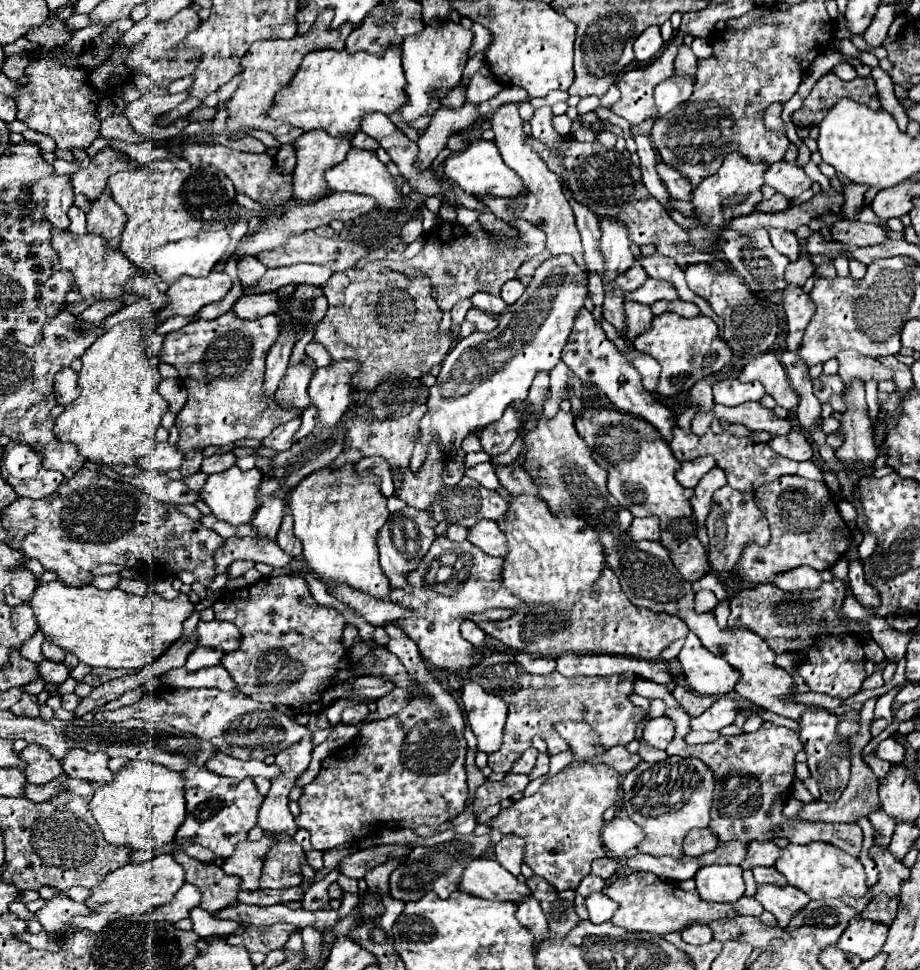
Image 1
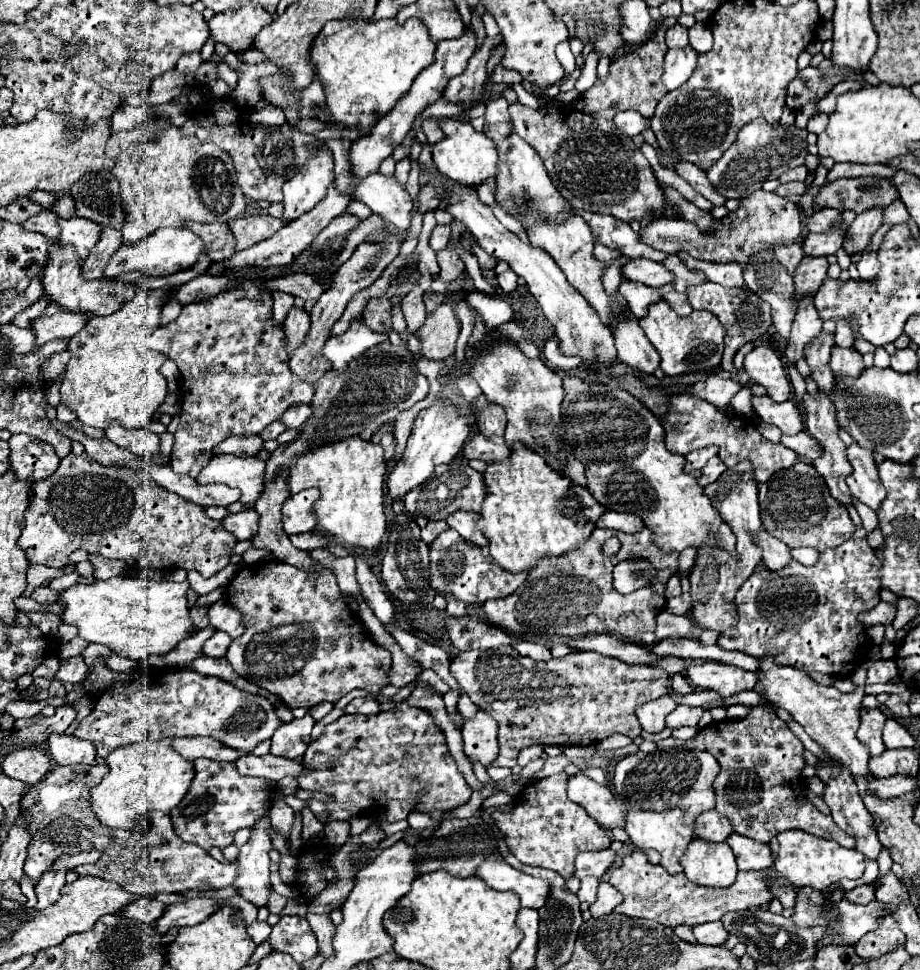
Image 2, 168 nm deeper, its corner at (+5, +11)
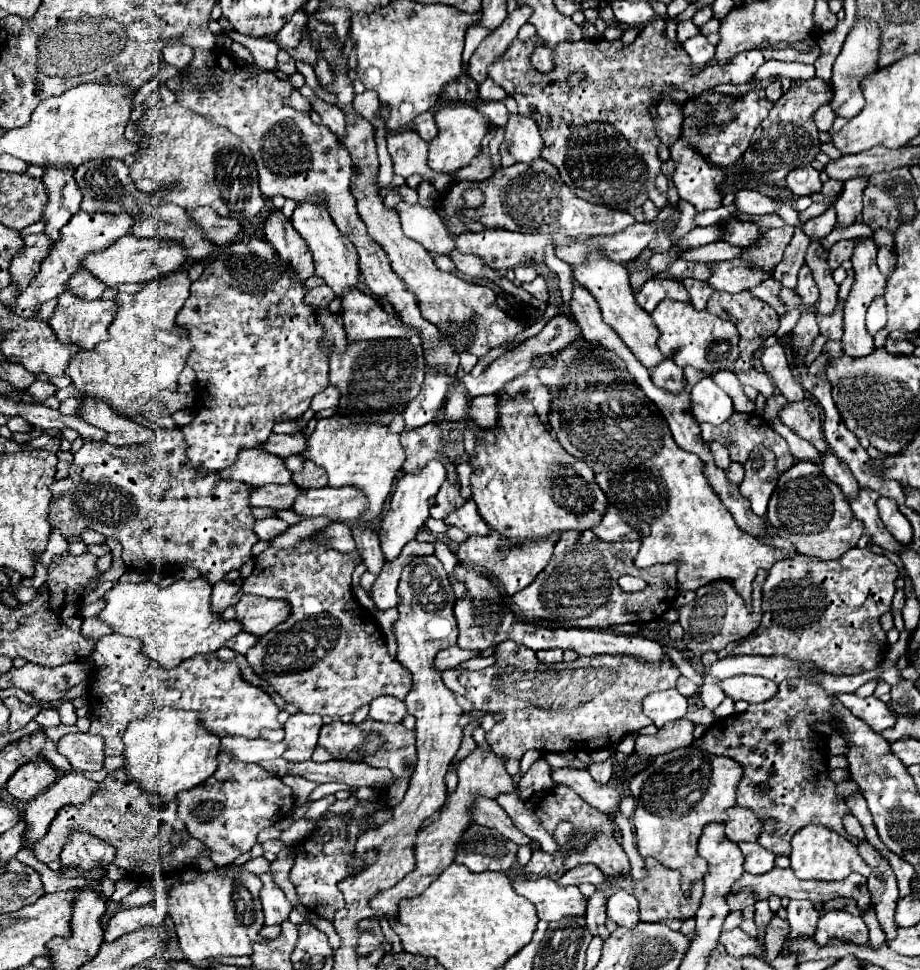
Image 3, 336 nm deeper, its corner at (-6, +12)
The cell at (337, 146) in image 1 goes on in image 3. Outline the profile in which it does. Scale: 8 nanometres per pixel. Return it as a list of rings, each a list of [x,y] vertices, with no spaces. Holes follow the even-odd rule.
[[[299,202],[299,206],[295,208],[295,212],[291,216],[291,224],[299,232],[299,236],[305,240],[305,244],[309,246],[309,252],[315,260],[315,274],[321,276],[333,288],[333,292],[337,296],[339,296],[339,292],[343,292],[343,288],[353,288],[359,282],[357,280],[359,266],[357,266],[355,248],[335,228],[325,202]]]

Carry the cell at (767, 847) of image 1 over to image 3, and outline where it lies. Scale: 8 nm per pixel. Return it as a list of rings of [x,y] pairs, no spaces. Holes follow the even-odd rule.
[[[741,842],[739,848],[745,856],[745,870],[749,874],[763,874],[763,872],[769,872],[775,866],[775,854],[765,850],[761,844]]]

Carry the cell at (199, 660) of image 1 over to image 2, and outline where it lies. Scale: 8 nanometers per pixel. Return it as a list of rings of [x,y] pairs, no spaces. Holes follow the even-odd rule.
[[[216,631],[202,647],[202,653],[208,657],[224,657],[228,651],[228,645],[232,643],[232,639],[228,637],[228,633]]]

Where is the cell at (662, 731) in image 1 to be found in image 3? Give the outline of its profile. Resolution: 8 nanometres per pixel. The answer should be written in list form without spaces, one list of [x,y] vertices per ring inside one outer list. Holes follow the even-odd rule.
[[[677,690],[655,692],[643,700],[643,712],[657,728],[663,728],[667,722],[679,720],[687,714],[687,698]]]

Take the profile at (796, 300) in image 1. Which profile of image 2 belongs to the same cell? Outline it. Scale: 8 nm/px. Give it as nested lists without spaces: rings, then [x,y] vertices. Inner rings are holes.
[[[804,257],[800,267],[796,269],[794,283],[796,283],[796,301],[800,301],[804,295],[814,295],[816,289],[826,279],[828,261],[826,257]]]

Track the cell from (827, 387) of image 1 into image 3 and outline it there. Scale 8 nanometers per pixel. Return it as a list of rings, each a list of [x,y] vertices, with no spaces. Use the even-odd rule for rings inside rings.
[[[837,306],[833,316],[817,316],[821,334],[827,340],[839,340],[843,336],[843,310]]]

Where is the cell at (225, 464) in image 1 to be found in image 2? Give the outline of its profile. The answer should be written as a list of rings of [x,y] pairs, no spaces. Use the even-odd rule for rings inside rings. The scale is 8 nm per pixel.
[[[252,435],[252,437],[230,437],[222,441],[214,449],[214,453],[230,453],[236,457],[256,457],[262,449],[264,449],[264,441],[260,439],[260,435]]]

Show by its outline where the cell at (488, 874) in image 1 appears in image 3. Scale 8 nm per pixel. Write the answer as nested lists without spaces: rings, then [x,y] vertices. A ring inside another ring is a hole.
[[[527,874],[515,876],[511,886],[519,896],[525,896],[535,904],[541,920],[551,922],[561,920],[567,914],[585,914],[587,898],[577,886],[561,886],[549,876],[531,878]]]

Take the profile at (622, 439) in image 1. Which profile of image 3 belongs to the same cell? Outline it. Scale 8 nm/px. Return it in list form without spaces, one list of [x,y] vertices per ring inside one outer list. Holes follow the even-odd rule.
[[[589,344],[569,346],[561,354],[557,354],[555,368],[545,368],[543,372],[539,372],[539,380],[543,380],[543,384],[551,386],[551,392],[555,392],[555,400],[551,404],[551,428],[559,444],[569,454],[591,466],[597,484],[609,498],[611,506],[619,510],[629,510],[631,514],[639,514],[637,518],[645,520],[651,526],[651,536],[641,540],[641,550],[635,556],[635,566],[649,568],[657,562],[681,562],[677,570],[681,592],[697,590],[707,582],[725,578],[733,580],[735,590],[749,604],[751,582],[757,570],[769,570],[777,560],[785,558],[787,550],[767,546],[765,542],[759,542],[751,534],[739,530],[731,512],[723,506],[721,498],[707,482],[703,474],[703,460],[677,446],[663,414],[651,400],[647,400],[647,396],[643,396],[643,392],[633,382],[591,382],[591,374],[587,372],[587,368],[579,368],[577,364],[619,364],[619,360],[615,360],[613,352],[603,352],[603,348],[589,348]]]

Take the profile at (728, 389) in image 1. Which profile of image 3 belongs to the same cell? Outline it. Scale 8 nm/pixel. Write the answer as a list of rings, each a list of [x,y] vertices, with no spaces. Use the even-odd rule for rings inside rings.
[[[703,378],[691,388],[691,410],[699,424],[721,424],[735,412],[731,396],[725,394],[711,378]]]

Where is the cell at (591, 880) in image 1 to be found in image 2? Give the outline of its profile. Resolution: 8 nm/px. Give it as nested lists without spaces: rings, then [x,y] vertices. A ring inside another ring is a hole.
[[[584,877],[582,879],[580,891],[578,891],[578,899],[580,899],[580,909],[582,911],[586,911],[592,905],[592,901],[596,901],[598,885],[600,885],[600,879],[596,879],[596,877]]]

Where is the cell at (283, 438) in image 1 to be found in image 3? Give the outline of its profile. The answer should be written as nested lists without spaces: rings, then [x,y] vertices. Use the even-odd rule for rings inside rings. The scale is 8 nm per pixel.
[[[327,386],[321,394],[313,396],[313,400],[311,400],[311,410],[313,410],[313,412],[319,412],[319,410],[323,410],[323,408],[337,406],[337,402],[339,402],[339,392],[335,392],[335,388]]]

